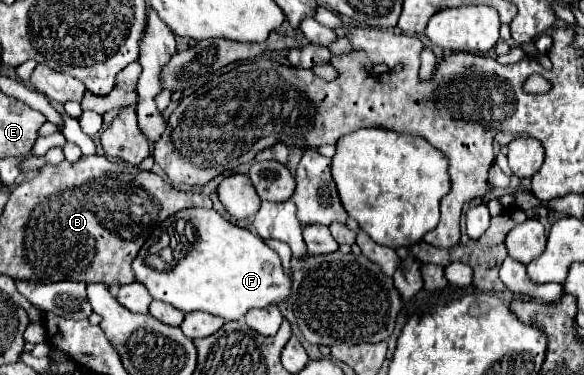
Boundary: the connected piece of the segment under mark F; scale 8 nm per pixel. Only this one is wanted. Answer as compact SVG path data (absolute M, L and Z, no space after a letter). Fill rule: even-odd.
M186 208L166 220L158 238L150 238L134 258L134 274L154 300L168 302L182 312L208 312L224 320L240 320L250 308L268 308L286 302L290 278L282 272L280 256L260 236L234 226L212 208ZM182 254L186 262L182 262Z

